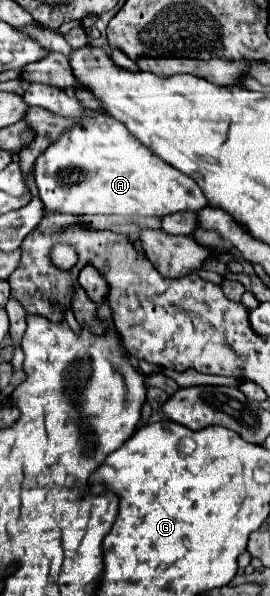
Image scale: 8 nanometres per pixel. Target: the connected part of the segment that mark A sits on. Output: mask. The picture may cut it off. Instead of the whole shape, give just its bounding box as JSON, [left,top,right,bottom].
[23,84,207,218]

